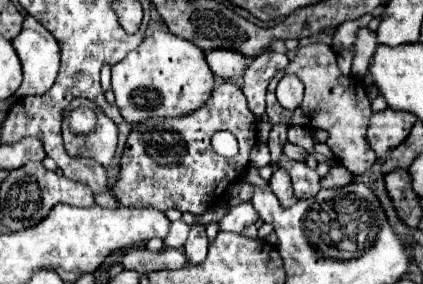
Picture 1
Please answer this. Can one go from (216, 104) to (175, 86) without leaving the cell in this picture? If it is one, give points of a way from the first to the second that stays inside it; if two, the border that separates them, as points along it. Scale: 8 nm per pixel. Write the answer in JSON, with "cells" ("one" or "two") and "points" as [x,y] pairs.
{"cells":"two","points":[[133,125],[155,117],[174,117],[194,112],[194,110],[200,108],[208,100],[215,86]]}

